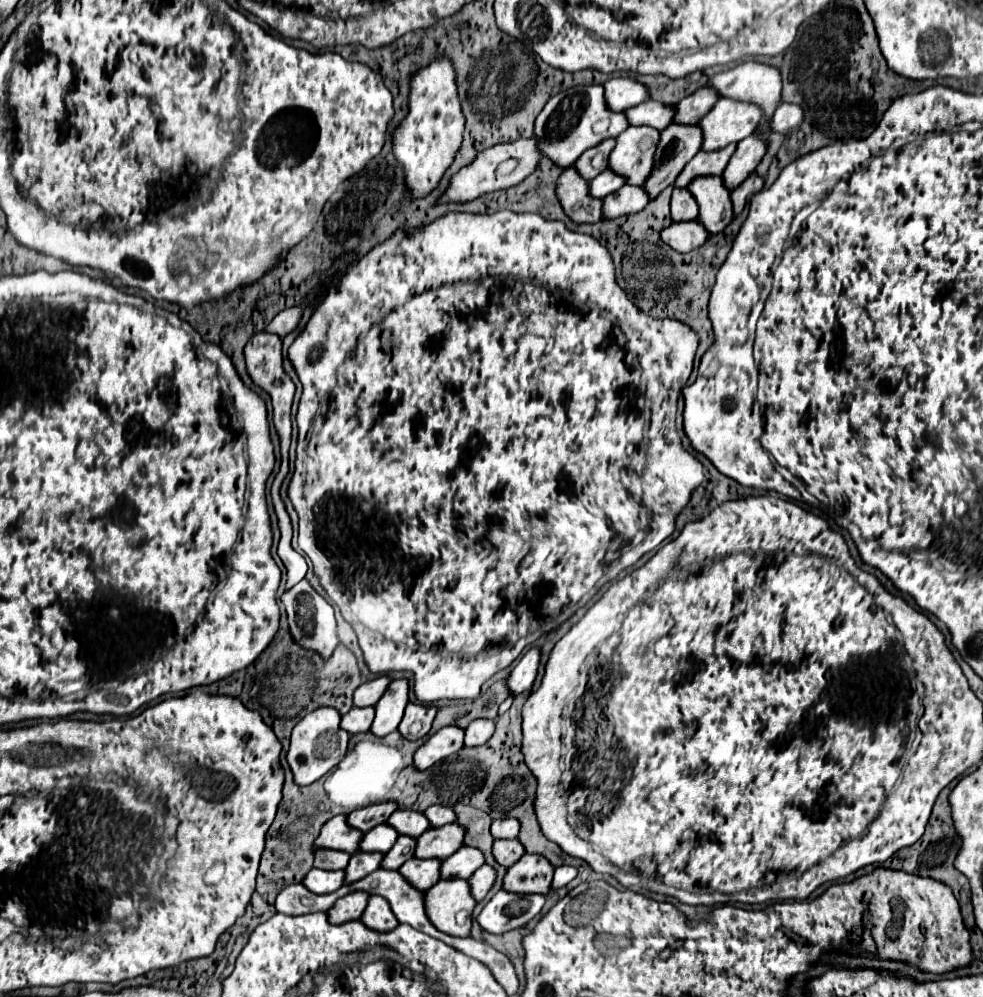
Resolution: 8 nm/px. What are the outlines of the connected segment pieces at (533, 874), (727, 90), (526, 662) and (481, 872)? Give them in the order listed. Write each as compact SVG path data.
M528 853L508 869L504 889L514 893L548 893L552 875L554 865L548 865L546 857Z
M746 61L728 71L722 71L714 75L708 85L718 89L722 97L758 103L766 115L774 113L782 91L780 69L758 61Z
M532 647L522 659L520 663L514 667L514 671L508 677L508 687L514 695L524 693L532 687L538 667L540 667L540 657L542 657L542 649L540 647Z
M482 865L470 879L470 889L474 899L482 901L488 895L488 891L494 887L494 881L496 881L496 869L490 865Z

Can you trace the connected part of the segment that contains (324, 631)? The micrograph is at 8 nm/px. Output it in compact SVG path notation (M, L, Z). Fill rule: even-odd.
M306 577L302 581L298 581L292 589L288 589L288 591L282 593L282 605L284 605L286 615L288 615L292 637L304 649L318 651L324 659L328 659L332 655L334 647L338 645L336 621L334 621L334 609L332 609L332 605L320 593L314 591L314 587L310 585L310 581Z

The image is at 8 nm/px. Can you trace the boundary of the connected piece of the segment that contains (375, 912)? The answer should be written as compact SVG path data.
M370 895L368 907L360 919L370 929L376 929L376 931L392 931L394 927L398 927L396 915L392 913L388 901L384 901L384 897L376 897L376 895Z

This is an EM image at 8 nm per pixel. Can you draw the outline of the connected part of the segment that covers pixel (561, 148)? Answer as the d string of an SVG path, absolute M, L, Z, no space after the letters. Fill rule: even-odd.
M578 85L554 95L540 115L536 117L536 137L540 139L540 151L560 167L572 167L576 159L590 147L608 137L618 137L628 127L624 113L612 113L606 109L602 85Z

